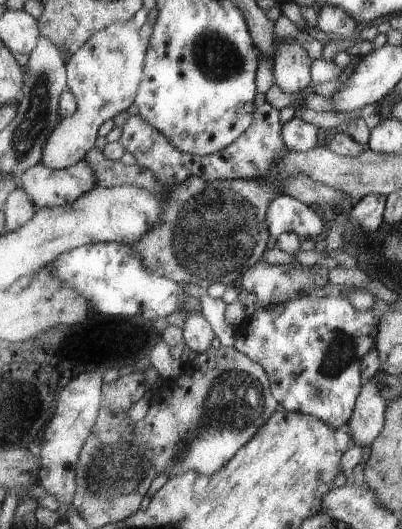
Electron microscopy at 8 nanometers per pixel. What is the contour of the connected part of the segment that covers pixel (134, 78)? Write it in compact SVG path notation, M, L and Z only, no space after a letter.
M118 20L93 34L67 61L68 90L75 95L78 109L74 115L61 119L49 137L42 156L43 164L53 170L63 170L80 163L95 147L101 125L136 104L149 47L150 41L141 37L139 27L132 21Z

